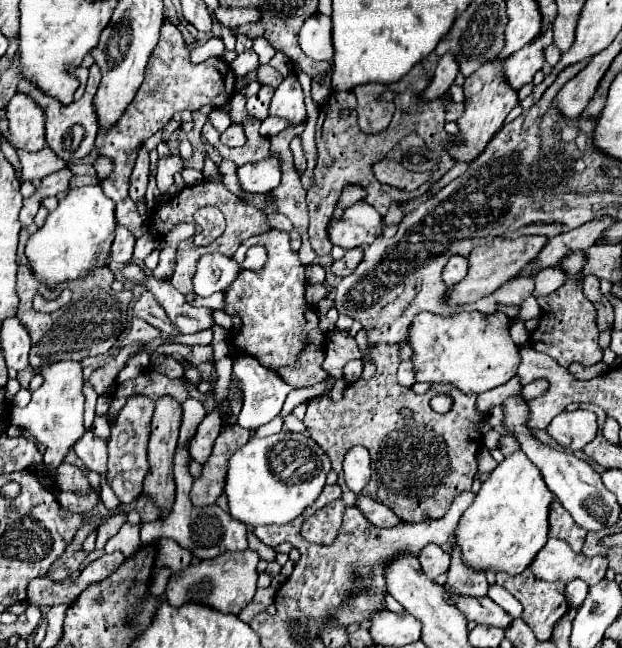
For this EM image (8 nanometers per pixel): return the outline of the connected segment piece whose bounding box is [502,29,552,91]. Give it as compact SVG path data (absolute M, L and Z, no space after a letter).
M552 29L544 31L538 35L536 41L532 41L530 45L522 47L518 53L510 55L504 65L502 65L502 71L504 71L504 79L506 83L512 87L512 89L520 89L524 87L526 83L532 81L534 73L542 69L542 63L544 63L544 49L552 43Z

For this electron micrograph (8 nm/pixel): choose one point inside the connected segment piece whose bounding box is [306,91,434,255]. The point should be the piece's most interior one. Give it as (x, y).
(345, 155)

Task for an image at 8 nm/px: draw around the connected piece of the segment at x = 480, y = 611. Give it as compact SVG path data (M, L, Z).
M446 593L448 597L450 597L450 601L462 611L462 613L466 613L466 617L470 619L470 621L476 621L476 623L482 623L482 625L490 625L490 627L500 627L500 629L508 629L510 625L512 625L512 617L500 607L500 605L496 605L492 599L488 599L488 597L482 597L482 599L476 599L476 597L464 597L464 595L450 595L450 593Z

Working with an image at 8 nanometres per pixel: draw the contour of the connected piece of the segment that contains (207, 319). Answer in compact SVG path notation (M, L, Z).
M132 263L124 267L124 277L136 285L146 285L146 289L154 293L154 297L160 301L160 305L164 305L168 317L174 321L180 333L198 333L214 325L212 309L188 305L184 301L184 295L176 291L170 281L158 281L154 277L146 277L144 271Z

